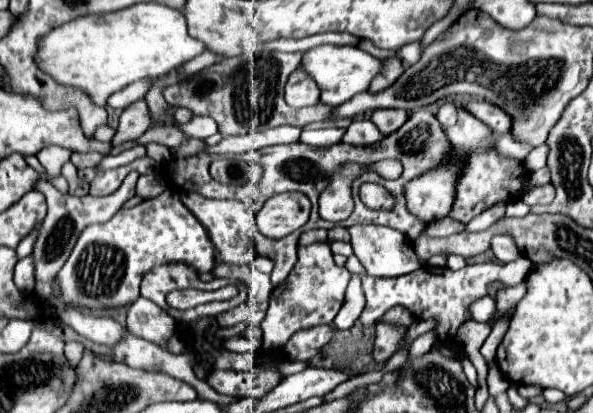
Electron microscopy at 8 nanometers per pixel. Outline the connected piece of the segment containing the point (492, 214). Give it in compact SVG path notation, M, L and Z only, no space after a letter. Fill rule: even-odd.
M496 204L496 208L488 208L484 210L480 216L476 216L468 226L466 230L468 232L482 232L482 230L488 230L492 224L496 224L498 220L502 220L506 214L504 214L504 204Z

